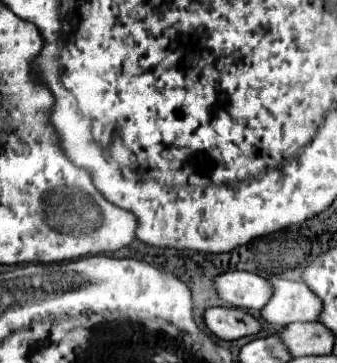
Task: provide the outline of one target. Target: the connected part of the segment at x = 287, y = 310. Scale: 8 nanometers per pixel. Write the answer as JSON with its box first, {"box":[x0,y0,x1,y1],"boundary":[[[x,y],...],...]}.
{"box":[263,278,321,326],"boundary":[[[271,278],[273,300],[263,308],[263,318],[267,322],[287,326],[291,322],[317,322],[321,316],[321,300],[317,294],[309,292],[303,282],[289,282],[281,278]]]}

